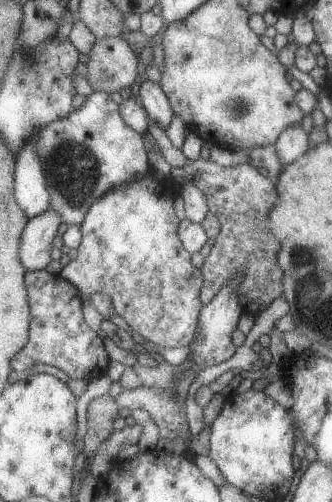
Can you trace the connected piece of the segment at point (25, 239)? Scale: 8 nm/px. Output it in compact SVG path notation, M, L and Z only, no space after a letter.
M48 208L44 212L29 218L20 234L18 260L25 271L42 270L50 262L52 238L56 228L62 222L60 216Z

